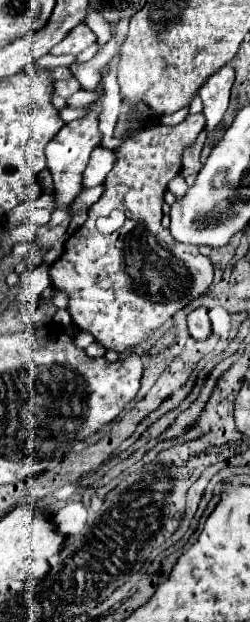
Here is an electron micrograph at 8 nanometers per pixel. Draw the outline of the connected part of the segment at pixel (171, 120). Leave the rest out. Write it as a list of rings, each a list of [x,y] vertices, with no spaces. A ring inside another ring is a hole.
[[[182,108],[182,110],[174,112],[174,114],[160,116],[160,124],[166,124],[166,126],[176,126],[176,124],[180,124],[186,116],[188,116],[188,108]]]

